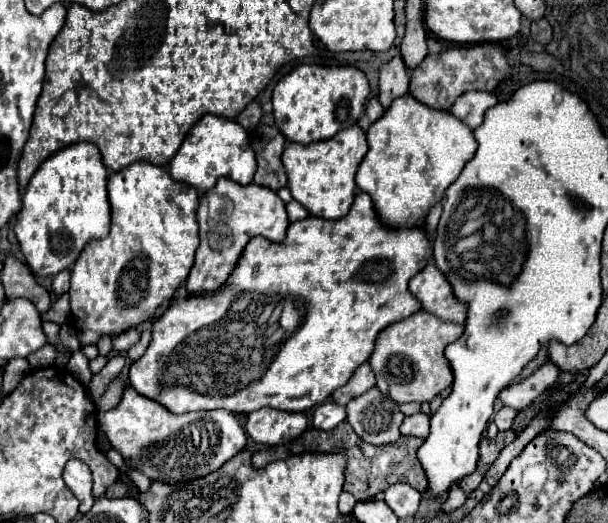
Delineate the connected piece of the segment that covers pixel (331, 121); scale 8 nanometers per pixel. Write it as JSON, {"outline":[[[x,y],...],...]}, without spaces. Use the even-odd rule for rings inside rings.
{"outline":[[[304,63],[284,75],[272,93],[274,119],[278,129],[296,143],[308,145],[334,137],[338,131],[352,127],[364,111],[370,85],[366,75],[352,65],[314,65]]]}

